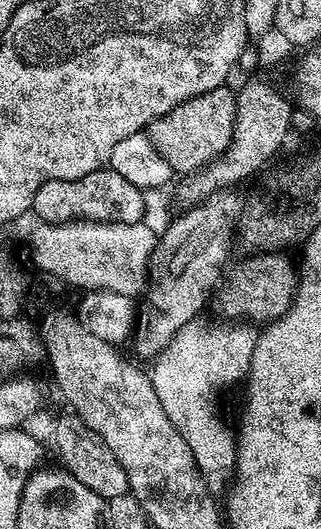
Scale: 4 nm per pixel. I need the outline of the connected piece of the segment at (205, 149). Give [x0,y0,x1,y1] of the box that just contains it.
[147,86,237,173]

